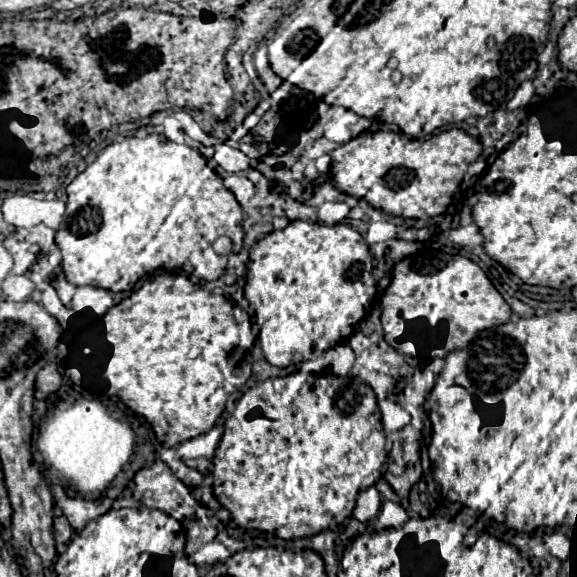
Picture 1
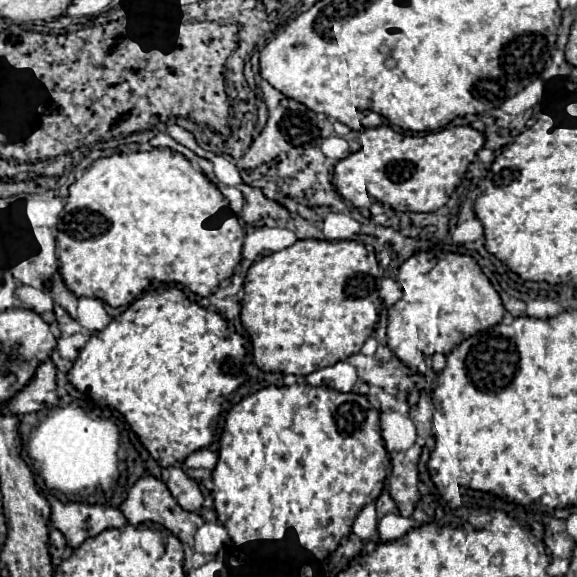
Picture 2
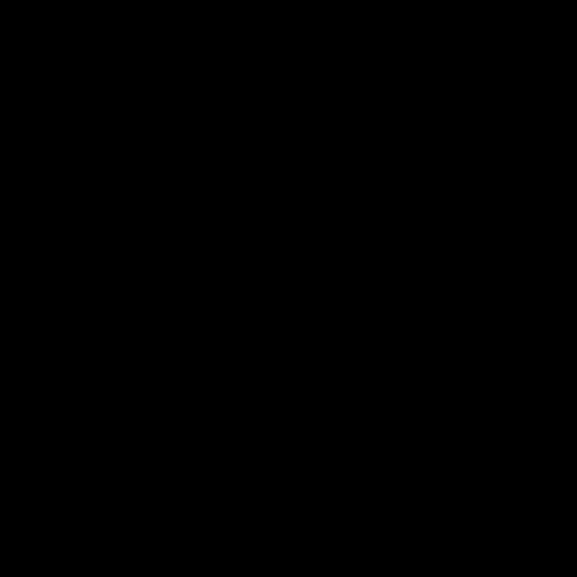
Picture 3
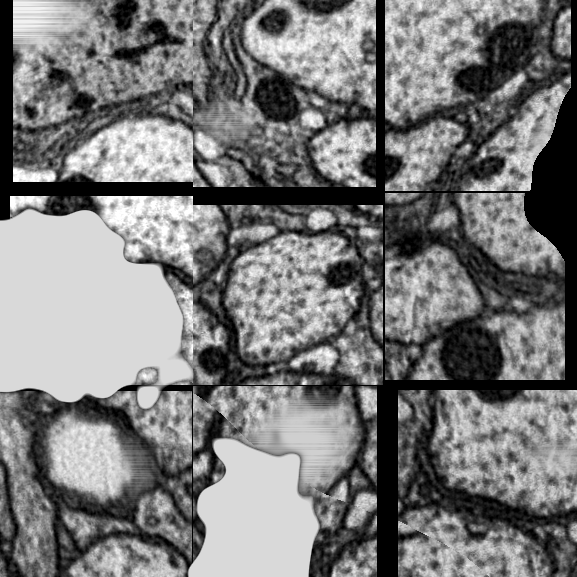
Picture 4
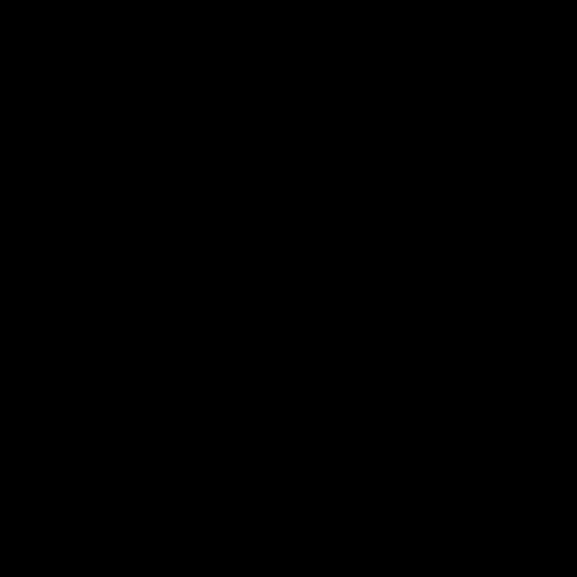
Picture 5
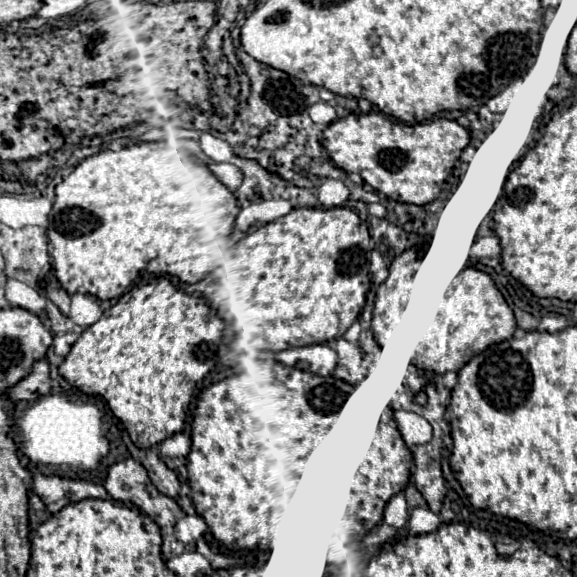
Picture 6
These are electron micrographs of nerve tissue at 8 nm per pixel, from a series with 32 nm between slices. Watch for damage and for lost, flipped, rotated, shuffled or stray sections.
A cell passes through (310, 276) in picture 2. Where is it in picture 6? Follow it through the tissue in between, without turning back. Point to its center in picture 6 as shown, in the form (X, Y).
(302, 277)

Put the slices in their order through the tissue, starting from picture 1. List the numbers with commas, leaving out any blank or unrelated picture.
1, 4, 6, 2

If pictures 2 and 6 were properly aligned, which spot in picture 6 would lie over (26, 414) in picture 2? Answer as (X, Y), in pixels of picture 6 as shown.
(17, 401)

